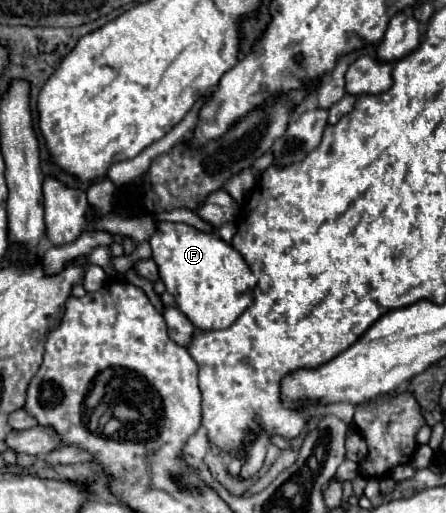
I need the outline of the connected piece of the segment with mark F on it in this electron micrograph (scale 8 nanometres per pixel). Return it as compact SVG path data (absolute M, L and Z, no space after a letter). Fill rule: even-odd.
M159 222L157 232L149 238L149 246L167 292L195 328L227 328L251 304L257 278L249 272L243 256L223 242L219 234L201 232L189 224Z

